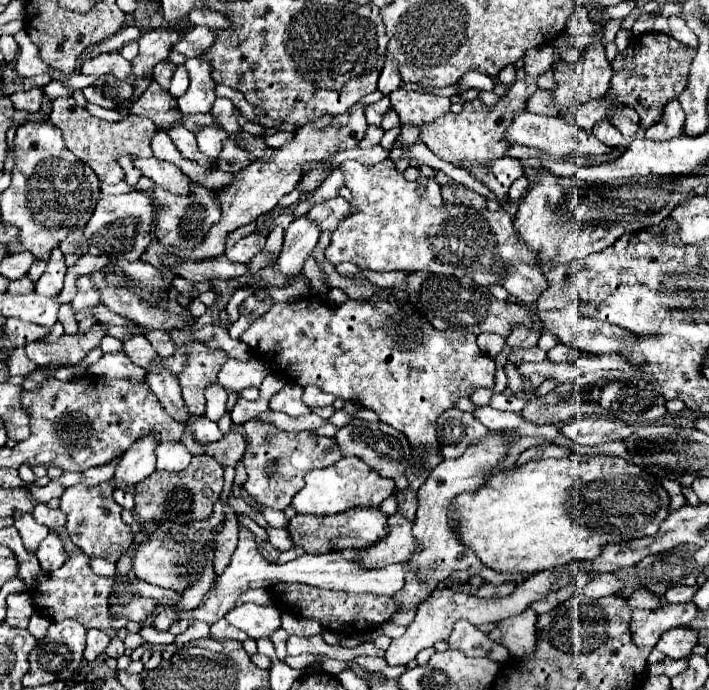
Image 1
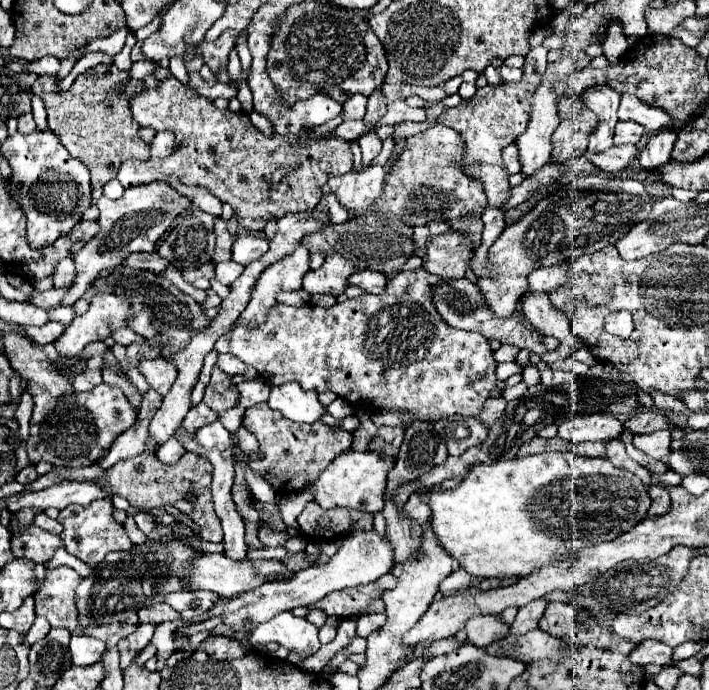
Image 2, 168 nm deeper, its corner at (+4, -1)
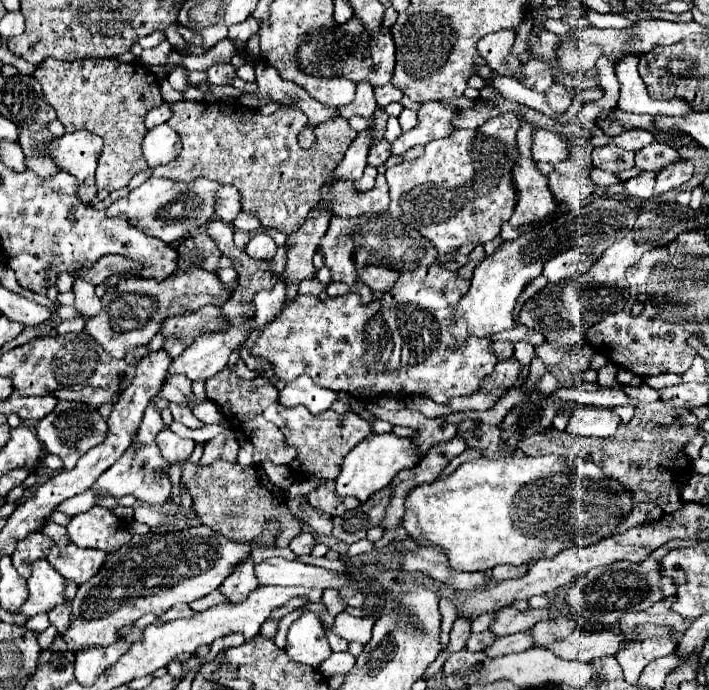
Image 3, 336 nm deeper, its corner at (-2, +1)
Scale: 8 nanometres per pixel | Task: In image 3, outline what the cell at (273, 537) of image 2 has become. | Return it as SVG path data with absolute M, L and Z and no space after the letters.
M302 532L302 534L298 534L298 536L290 542L290 550L292 550L294 554L310 554L312 548L314 548L314 544L316 544L316 540L312 538L312 534Z

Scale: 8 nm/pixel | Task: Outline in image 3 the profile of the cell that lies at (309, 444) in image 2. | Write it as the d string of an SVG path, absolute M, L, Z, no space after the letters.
M278 402L270 404L264 410L264 418L274 422L280 428L280 432L284 434L286 444L296 448L296 452L298 452L296 460L292 460L292 464L288 464L288 468L296 474L302 468L302 474L316 476L320 480L336 480L340 474L340 464L342 464L342 458L346 456L346 452L352 450L358 442L362 442L372 432L370 422L358 418L354 412L338 414L334 410L326 410L318 416L312 416L304 406L286 408Z

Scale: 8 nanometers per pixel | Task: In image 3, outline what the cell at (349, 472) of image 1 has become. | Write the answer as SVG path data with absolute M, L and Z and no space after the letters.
M392 432L390 434L372 434L370 440L364 440L356 444L342 462L342 472L336 478L336 494L338 496L356 496L360 502L368 500L372 494L388 486L396 472L402 472L406 468L414 468L414 464L420 462L416 456L416 450L412 448L410 438L398 438Z

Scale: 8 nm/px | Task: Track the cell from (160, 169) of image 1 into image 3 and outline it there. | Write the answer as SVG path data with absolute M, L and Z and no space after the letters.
M222 186L216 192L216 216L224 222L232 222L240 212L240 194L232 186Z

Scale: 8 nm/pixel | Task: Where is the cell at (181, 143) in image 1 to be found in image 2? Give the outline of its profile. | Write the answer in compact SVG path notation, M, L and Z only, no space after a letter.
M158 132L148 146L150 146L152 158L166 158L170 156L170 152L174 152L174 134Z

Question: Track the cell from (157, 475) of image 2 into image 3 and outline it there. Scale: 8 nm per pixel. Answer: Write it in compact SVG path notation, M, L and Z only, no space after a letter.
M216 460L210 466L186 462L182 464L182 484L194 500L192 508L198 520L230 540L260 540L260 536L264 536L264 524L272 518L280 524L274 540L276 546L286 548L290 540L300 534L300 522L290 514L284 494L266 478L260 464L244 468L226 460Z

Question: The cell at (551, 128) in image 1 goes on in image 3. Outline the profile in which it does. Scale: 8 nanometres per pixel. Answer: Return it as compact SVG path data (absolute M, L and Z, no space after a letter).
M656 140L648 144L648 148L640 148L634 152L634 162L640 170L660 170L676 160L680 160L680 154L666 142Z

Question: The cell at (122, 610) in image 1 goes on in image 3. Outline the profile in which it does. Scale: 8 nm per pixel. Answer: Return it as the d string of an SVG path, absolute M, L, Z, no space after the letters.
M174 604L168 612L162 612L160 614L160 618L162 620L174 620L174 618L188 618L188 616L192 616L194 612L192 612L192 608L188 606L188 604Z

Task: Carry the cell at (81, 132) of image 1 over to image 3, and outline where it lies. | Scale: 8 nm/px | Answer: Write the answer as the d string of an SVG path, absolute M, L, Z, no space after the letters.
M48 58L36 68L34 78L42 84L44 100L56 110L58 120L64 124L66 132L86 130L92 134L100 134L100 138L104 140L104 148L98 158L98 170L96 170L98 188L106 188L108 192L124 188L134 174L148 168L144 154L142 154L142 140L146 136L144 116L152 108L158 108L164 102L160 96L160 80L150 68L142 66L140 62L122 62L116 58L108 58L108 60L86 58L86 60L76 60L76 62Z

